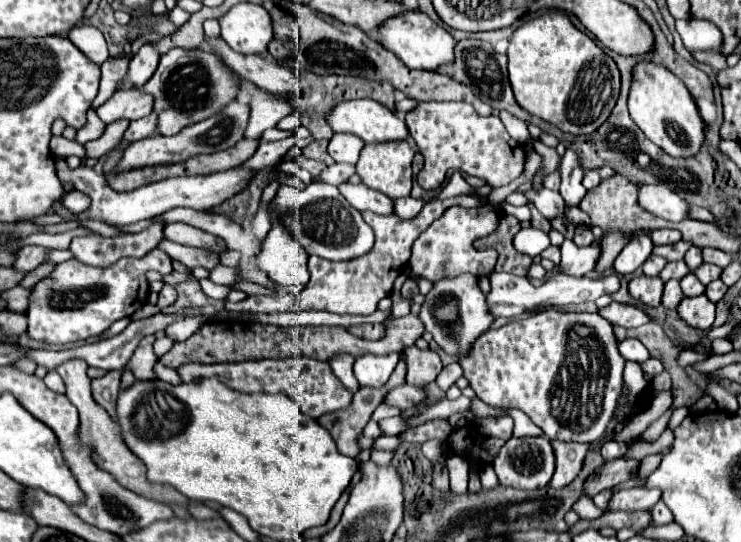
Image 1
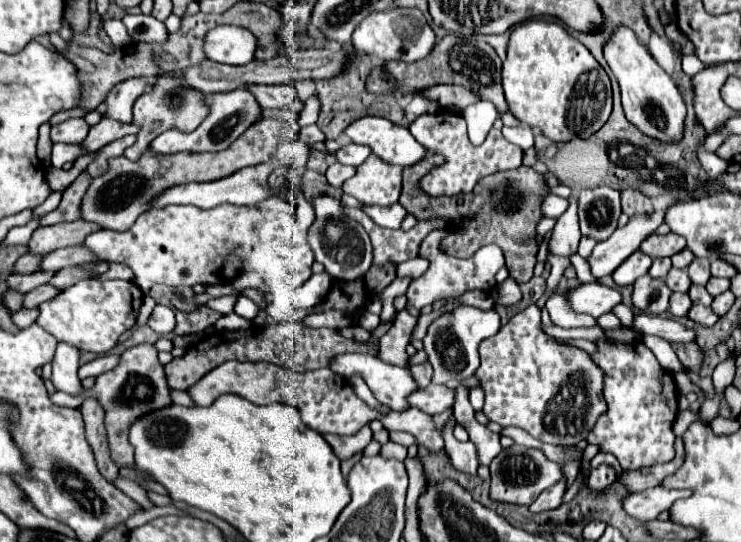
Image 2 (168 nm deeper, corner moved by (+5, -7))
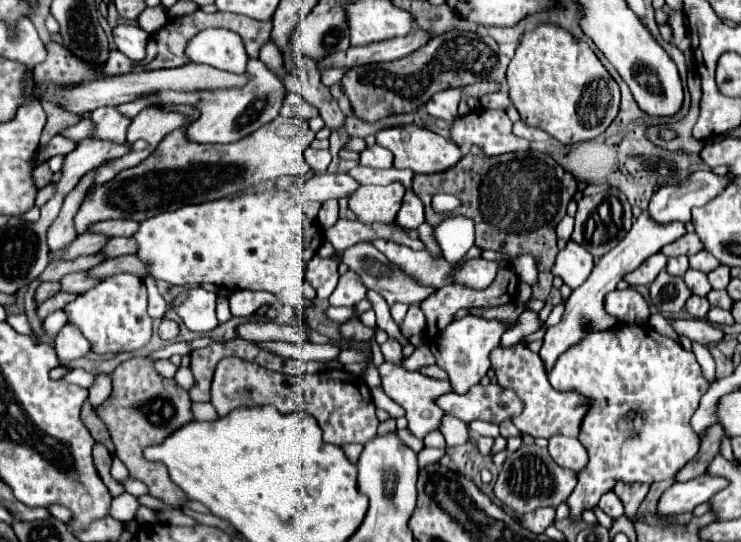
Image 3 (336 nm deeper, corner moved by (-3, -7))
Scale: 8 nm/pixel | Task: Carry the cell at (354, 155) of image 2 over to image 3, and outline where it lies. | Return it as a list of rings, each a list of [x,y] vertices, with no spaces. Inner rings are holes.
[[[381,145],[365,147],[359,153],[359,165],[375,167],[375,169],[389,169],[393,165],[393,155],[385,147],[381,147]]]

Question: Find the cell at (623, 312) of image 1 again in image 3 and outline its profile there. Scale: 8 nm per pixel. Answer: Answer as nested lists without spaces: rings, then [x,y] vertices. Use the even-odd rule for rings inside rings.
[[[671,319],[671,327],[677,335],[687,337],[689,341],[697,341],[701,345],[719,343],[725,335],[707,319]]]

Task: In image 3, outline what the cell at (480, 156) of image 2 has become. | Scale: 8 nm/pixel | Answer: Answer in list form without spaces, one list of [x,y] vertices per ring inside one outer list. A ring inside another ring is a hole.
[[[479,109],[465,117],[457,117],[449,127],[449,141],[457,147],[477,145],[487,157],[529,151],[529,141],[511,133],[507,113],[497,109]]]

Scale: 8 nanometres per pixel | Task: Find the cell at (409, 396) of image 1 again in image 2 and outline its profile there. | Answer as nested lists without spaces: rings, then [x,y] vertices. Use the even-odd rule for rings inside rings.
[[[431,383],[427,389],[419,389],[407,397],[411,407],[417,407],[429,415],[451,411],[455,405],[455,391],[445,385]]]

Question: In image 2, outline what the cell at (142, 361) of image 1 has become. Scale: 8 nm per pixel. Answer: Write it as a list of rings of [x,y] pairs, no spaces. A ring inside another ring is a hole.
[[[137,345],[137,347],[131,347],[127,349],[117,367],[99,375],[93,389],[89,391],[83,391],[81,395],[65,395],[61,391],[53,393],[51,399],[57,403],[57,405],[63,405],[63,407],[73,407],[73,409],[79,409],[81,403],[89,397],[89,399],[97,399],[97,403],[101,403],[103,411],[105,411],[105,427],[107,427],[107,439],[109,439],[109,453],[111,453],[111,459],[113,463],[121,469],[121,467],[131,467],[135,469],[135,473],[141,477],[141,479],[151,479],[149,473],[137,469],[135,461],[133,461],[133,451],[131,451],[131,445],[129,445],[129,427],[141,419],[141,415],[147,415],[149,411],[157,411],[161,407],[169,407],[171,397],[169,397],[169,385],[167,385],[167,379],[165,379],[165,371],[163,371],[163,365],[159,363],[157,359],[157,349],[153,345]]]

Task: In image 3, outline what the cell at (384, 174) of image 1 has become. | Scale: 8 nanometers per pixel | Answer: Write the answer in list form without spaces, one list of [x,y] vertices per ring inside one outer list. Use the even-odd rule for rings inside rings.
[[[391,183],[385,187],[379,185],[361,185],[351,197],[349,207],[355,211],[357,219],[365,223],[391,223],[401,207],[405,187],[401,183]]]

